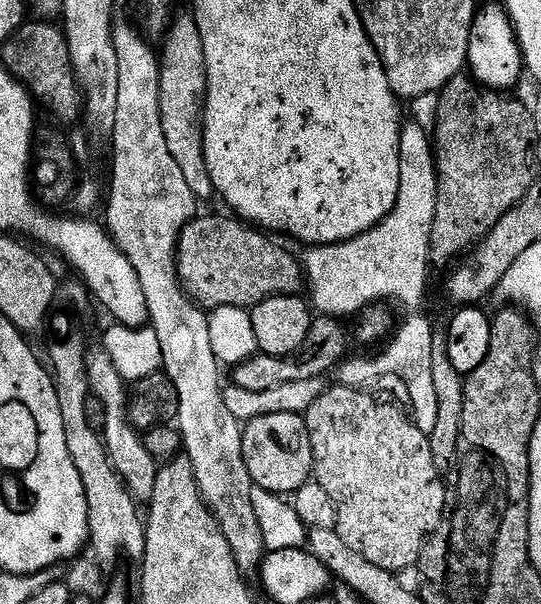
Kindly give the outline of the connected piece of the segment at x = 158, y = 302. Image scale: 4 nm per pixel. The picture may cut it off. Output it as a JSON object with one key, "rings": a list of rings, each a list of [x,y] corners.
{"rings":[[[116,20],[111,31],[113,48],[117,55],[117,109],[116,121],[109,132],[111,190],[107,189],[105,193],[105,228],[116,247],[127,256],[129,263],[133,263],[137,279],[141,279],[141,291],[145,291],[149,329],[155,332],[152,333],[153,340],[161,347],[161,369],[172,381],[177,395],[177,428],[181,449],[193,467],[199,493],[215,517],[221,535],[225,535],[225,543],[229,543],[229,551],[233,555],[236,567],[241,571],[254,570],[263,559],[265,546],[261,527],[257,523],[257,511],[253,511],[251,502],[253,482],[241,451],[241,423],[223,402],[221,380],[219,381],[221,365],[213,355],[213,347],[209,347],[208,314],[184,292],[175,269],[179,232],[187,221],[196,216],[197,199],[185,184],[177,163],[173,163],[173,155],[169,155],[169,147],[165,147],[165,135],[161,135],[159,62],[156,52],[147,46],[147,41],[139,34],[138,27],[130,25],[127,21]]]}

